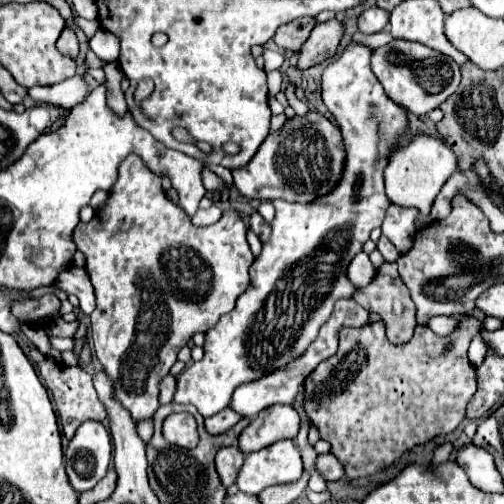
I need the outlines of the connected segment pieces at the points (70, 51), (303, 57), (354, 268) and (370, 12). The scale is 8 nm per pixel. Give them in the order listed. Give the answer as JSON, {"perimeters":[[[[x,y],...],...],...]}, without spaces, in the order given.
{"perimeters":[[[[66,27],[66,31],[62,31],[56,47],[58,47],[58,51],[62,55],[68,55],[72,59],[78,57],[78,39],[76,39],[76,35],[74,35],[74,31],[70,27]]],[[[330,19],[326,23],[318,23],[312,29],[308,41],[302,45],[300,59],[298,59],[296,67],[300,71],[304,71],[304,69],[310,69],[310,67],[334,57],[336,47],[342,39],[342,31],[344,31],[344,27],[336,19]]],[[[362,251],[362,253],[358,253],[354,259],[352,259],[352,263],[348,265],[348,279],[354,283],[354,287],[358,287],[358,289],[362,289],[362,287],[366,287],[372,279],[374,279],[374,275],[376,275],[376,269],[372,267],[372,263],[370,263],[370,259],[368,259],[368,255]]],[[[372,7],[360,13],[358,17],[358,31],[362,33],[378,33],[384,31],[384,27],[388,25],[388,11],[380,9],[380,7]]]]}

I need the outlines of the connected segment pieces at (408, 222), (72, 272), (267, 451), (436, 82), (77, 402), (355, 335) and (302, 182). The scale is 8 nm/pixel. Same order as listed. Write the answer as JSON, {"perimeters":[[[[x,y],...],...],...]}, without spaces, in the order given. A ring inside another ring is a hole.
{"perimeters":[[[[392,203],[386,211],[386,217],[384,217],[384,223],[382,223],[382,233],[396,245],[398,253],[402,253],[402,255],[413,245],[416,228],[410,227],[413,227],[414,219],[416,219],[416,209],[414,207],[402,207],[402,205]]],[[[72,267],[60,273],[60,277],[54,281],[54,285],[68,295],[76,295],[80,299],[80,311],[92,313],[94,311],[94,287],[90,283],[90,277],[84,267]]],[[[280,441],[246,455],[236,485],[248,495],[280,483],[294,483],[302,477],[302,459],[294,441]]],[[[392,39],[388,45],[374,49],[370,65],[372,71],[378,75],[378,81],[382,83],[386,95],[414,115],[426,115],[438,109],[450,95],[456,93],[456,87],[462,79],[460,67],[454,63],[454,59],[412,41]]],[[[44,361],[40,365],[40,377],[44,379],[44,383],[48,385],[48,389],[52,391],[52,399],[58,411],[58,417],[62,421],[62,431],[68,439],[72,439],[72,435],[76,433],[76,429],[80,427],[80,423],[94,419],[94,421],[104,421],[106,417],[106,409],[100,403],[96,389],[92,385],[92,377],[82,369],[82,367],[68,367],[64,363],[48,363]]],[[[462,317],[450,337],[440,337],[430,327],[418,325],[412,339],[404,345],[394,345],[388,341],[382,321],[372,321],[358,329],[346,327],[340,331],[338,353],[322,361],[308,375],[302,401],[306,415],[312,425],[318,427],[320,437],[332,445],[332,453],[346,465],[348,479],[374,475],[382,467],[400,459],[404,451],[428,443],[438,435],[452,433],[464,421],[466,405],[476,393],[476,373],[466,353],[472,337],[480,331],[480,325],[482,323],[476,317]],[[446,343],[452,345],[448,353],[444,353]]],[[[312,111],[310,117],[292,117],[278,131],[272,131],[248,165],[232,169],[234,187],[240,195],[248,199],[288,199],[288,201],[306,201],[324,191],[332,191],[336,179],[340,179],[344,163],[344,145],[340,139],[340,129],[328,121],[318,111]]]]}

